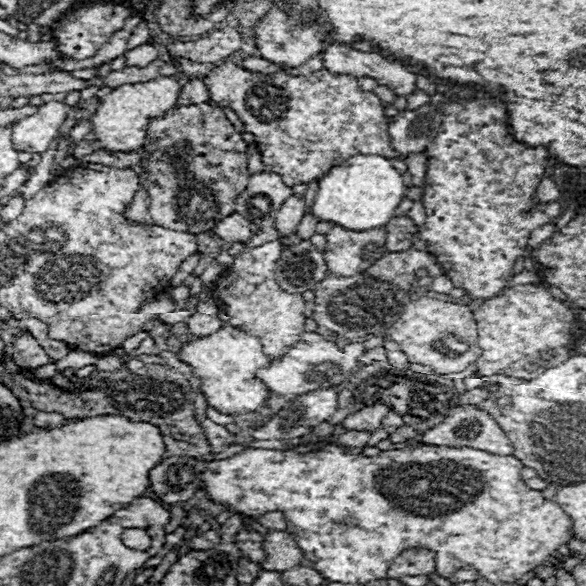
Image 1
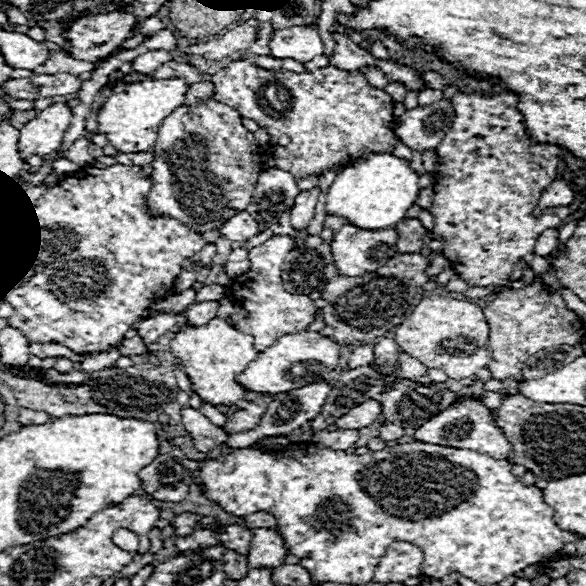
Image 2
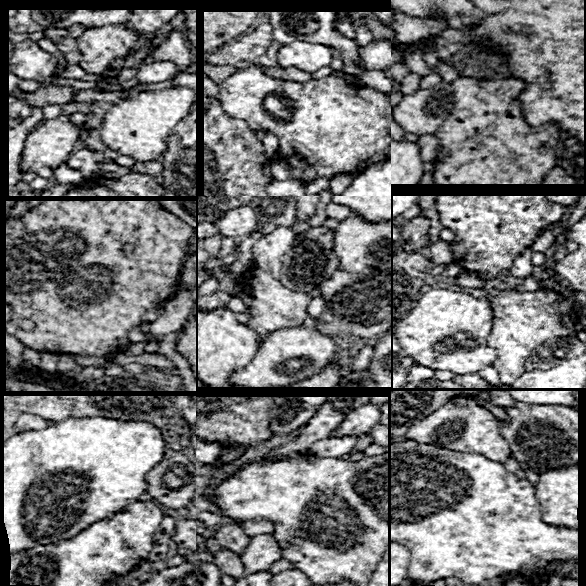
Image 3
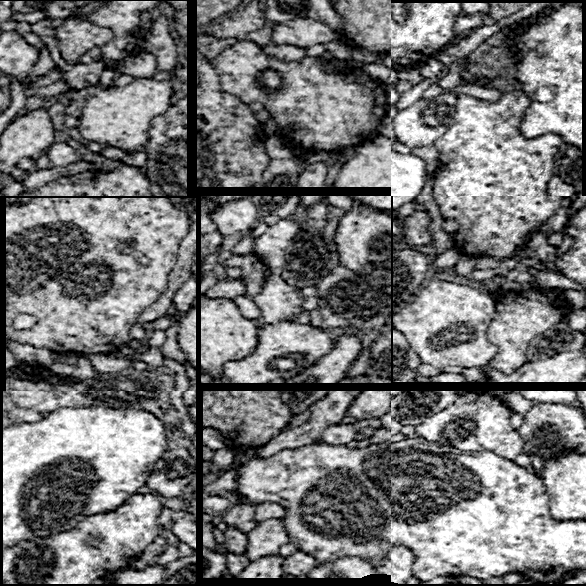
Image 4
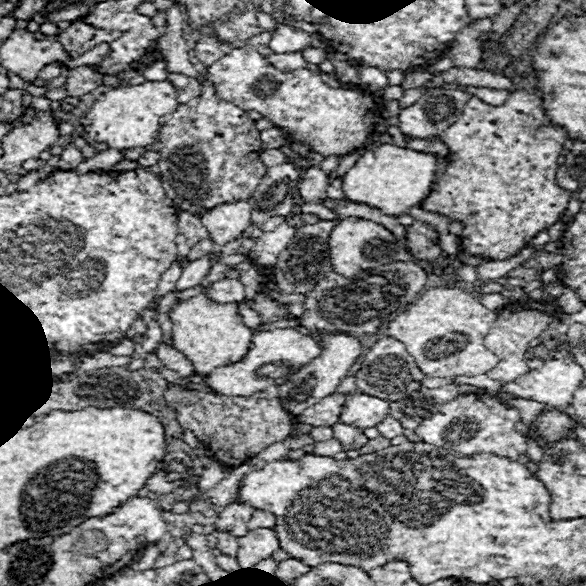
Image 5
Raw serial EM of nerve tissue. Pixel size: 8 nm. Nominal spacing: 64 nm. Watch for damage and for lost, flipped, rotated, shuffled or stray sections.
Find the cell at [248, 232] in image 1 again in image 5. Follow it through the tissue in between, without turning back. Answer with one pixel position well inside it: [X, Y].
[226, 223]

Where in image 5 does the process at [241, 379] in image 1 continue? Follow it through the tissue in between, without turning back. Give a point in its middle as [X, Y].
[211, 335]

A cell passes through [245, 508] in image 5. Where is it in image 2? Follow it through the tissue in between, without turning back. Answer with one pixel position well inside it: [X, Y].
[237, 538]

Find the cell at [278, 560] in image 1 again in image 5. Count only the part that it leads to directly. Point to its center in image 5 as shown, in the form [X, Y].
[258, 546]

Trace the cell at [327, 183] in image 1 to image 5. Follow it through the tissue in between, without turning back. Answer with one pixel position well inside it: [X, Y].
[391, 179]

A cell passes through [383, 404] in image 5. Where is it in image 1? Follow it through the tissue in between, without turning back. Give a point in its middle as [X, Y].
[371, 419]

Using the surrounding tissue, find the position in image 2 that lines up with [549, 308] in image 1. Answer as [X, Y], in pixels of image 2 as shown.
[559, 309]

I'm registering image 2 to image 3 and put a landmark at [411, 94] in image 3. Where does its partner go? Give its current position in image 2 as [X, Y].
[413, 106]

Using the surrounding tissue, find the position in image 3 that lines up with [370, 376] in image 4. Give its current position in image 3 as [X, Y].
[368, 380]

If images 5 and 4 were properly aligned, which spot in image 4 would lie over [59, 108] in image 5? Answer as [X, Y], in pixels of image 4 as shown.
[50, 108]

